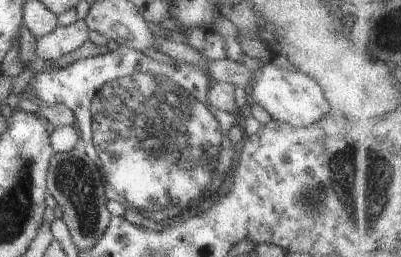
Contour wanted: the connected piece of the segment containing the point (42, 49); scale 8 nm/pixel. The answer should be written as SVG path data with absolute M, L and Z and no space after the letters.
M79 19L67 27L58 26L54 31L36 39L36 57L56 61L89 40L89 32L85 21Z

